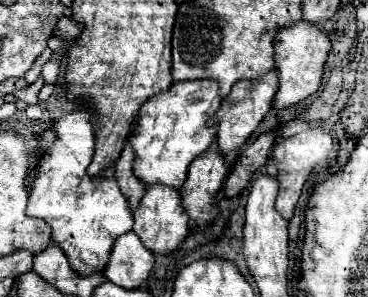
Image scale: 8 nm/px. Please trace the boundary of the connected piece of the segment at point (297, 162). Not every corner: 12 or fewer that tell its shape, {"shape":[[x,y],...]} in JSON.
{"shape":[[325,128],[275,144],[277,212],[293,218],[309,172],[329,156]]}

